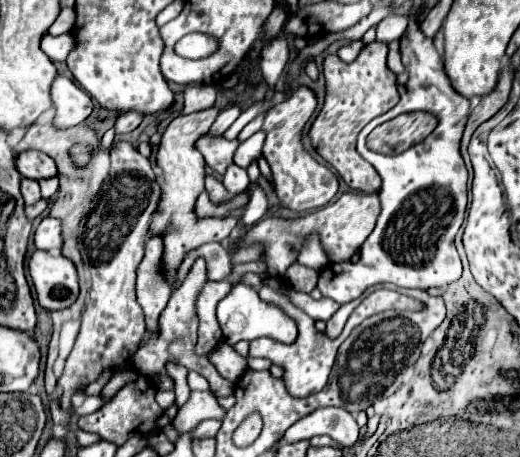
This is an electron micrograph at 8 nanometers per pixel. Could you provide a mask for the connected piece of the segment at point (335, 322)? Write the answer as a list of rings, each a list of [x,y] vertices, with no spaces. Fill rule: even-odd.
[[[356,298],[356,300],[352,300],[352,302],[340,306],[340,310],[326,322],[326,336],[328,336],[328,338],[338,338],[338,336],[342,334],[348,316],[352,314],[352,310],[354,310],[360,302],[362,302],[362,298]]]

